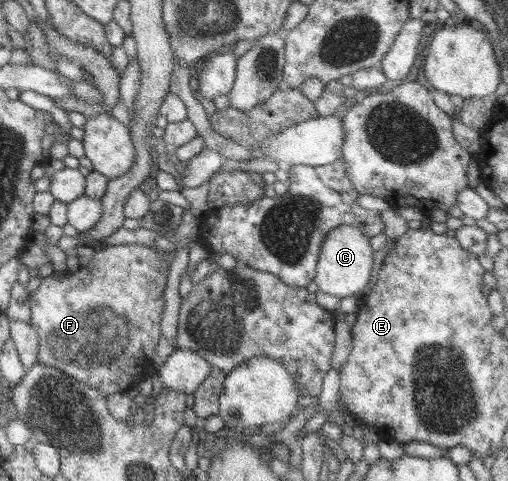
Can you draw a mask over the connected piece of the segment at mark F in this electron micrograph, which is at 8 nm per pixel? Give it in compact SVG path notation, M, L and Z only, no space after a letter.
M123 244L123 246L106 246L99 252L95 252L93 257L85 266L79 266L76 272L70 273L66 272L61 278L53 277L53 275L48 275L46 277L40 278L40 283L33 290L33 293L28 294L29 302L29 326L35 330L39 338L39 346L37 346L37 364L43 364L43 366L49 366L63 372L63 374L69 375L71 378L77 380L76 382L82 383L83 385L89 386L93 390L97 390L99 393L107 397L111 393L115 393L111 389L114 385L118 387L118 392L125 392L130 386L135 386L138 383L139 378L143 379L143 376L149 374L149 370L153 370L149 366L151 357L155 350L155 344L159 340L160 335L160 316L162 313L162 308L164 300L162 299L162 290L164 289L164 284L166 281L166 272L168 267L168 262L170 261L172 255L166 256L166 258L160 258L157 255L157 250L154 251L152 248L147 248L147 246L142 246L141 244Z

